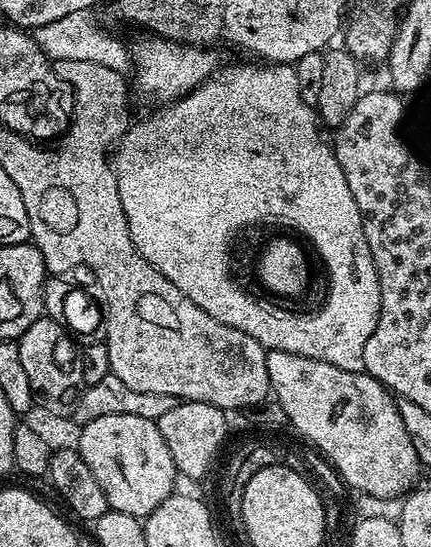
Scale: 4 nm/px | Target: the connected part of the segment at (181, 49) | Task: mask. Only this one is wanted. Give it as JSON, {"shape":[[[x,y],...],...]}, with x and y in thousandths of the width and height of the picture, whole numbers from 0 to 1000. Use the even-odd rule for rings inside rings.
{"shape":[[[339,66],[332,77],[306,84],[306,150],[334,166],[376,172],[385,183],[422,179],[429,172],[466,157],[483,143],[499,141],[508,126],[506,106],[494,90],[466,84],[436,84],[397,77],[390,69]],[[499,126],[499,128],[497,128]]]}

